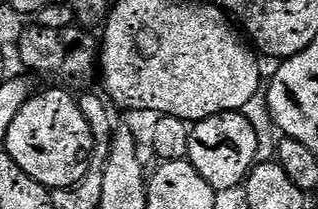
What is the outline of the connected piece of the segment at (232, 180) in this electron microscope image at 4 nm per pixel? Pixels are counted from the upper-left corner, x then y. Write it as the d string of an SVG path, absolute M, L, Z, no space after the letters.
M244 112L220 113L196 122L189 130L189 156L187 160L207 179L214 191L233 189L242 184L245 178L258 164L257 148L261 141L257 138L257 129L245 118Z

